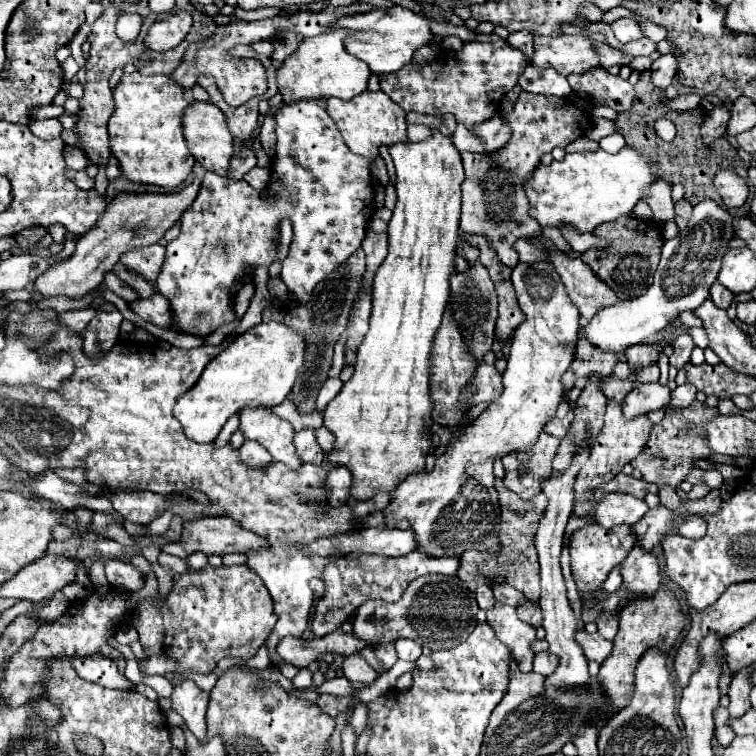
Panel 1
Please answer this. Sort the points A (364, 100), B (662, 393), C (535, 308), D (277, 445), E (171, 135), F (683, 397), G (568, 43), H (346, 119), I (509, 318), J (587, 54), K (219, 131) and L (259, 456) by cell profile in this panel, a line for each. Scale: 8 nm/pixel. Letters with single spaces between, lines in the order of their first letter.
A H
B
C
D
E
F
G J
I
K
L

